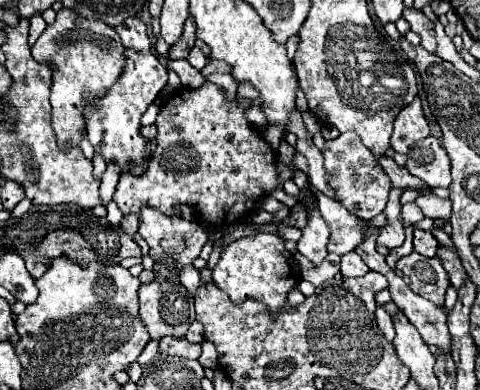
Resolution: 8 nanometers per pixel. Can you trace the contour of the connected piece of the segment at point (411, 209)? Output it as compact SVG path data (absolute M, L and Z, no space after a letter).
M406 203L402 207L402 217L404 217L406 225L416 225L418 221L424 219L424 213L422 213L422 209L416 203Z

